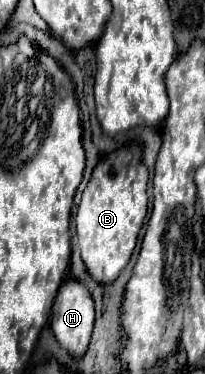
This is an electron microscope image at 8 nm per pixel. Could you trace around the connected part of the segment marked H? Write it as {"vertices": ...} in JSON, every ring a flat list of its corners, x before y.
{"vertices":[[65,279,51,307,51,329,73,357,83,357,87,351,95,321,95,305,91,293,75,279]]}

